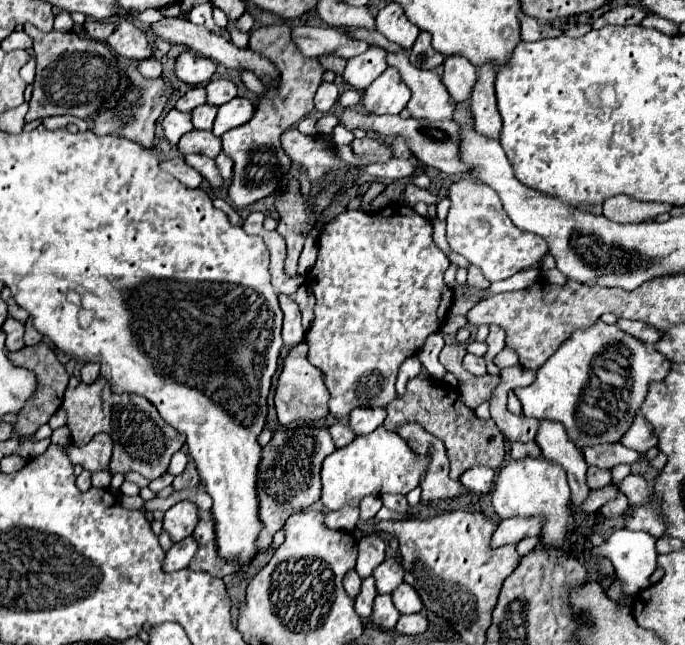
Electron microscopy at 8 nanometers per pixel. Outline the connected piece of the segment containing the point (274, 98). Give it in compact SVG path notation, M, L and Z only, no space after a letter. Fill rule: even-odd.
M288 24L254 30L250 34L250 48L276 64L276 68L280 70L280 84L278 88L268 88L268 96L260 98L260 106L250 122L222 136L224 152L234 160L234 178L228 194L238 208L270 196L280 188L282 178L288 176L290 158L280 146L280 136L284 130L288 130L314 110L314 94L324 74L318 58L306 58L300 54L296 44L292 42L292 30Z

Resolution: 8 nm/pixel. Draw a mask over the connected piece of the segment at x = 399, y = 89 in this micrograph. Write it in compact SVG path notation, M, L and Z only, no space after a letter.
M386 68L362 96L362 104L370 114L400 114L410 100L410 88L400 80L398 70Z

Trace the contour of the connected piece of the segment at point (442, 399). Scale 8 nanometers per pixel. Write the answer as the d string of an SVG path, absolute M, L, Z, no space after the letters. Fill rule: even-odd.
M416 376L408 382L406 394L396 396L386 410L388 416L384 420L384 426L388 430L394 430L404 422L418 422L426 432L444 442L446 456L450 460L450 478L454 480L458 480L458 476L472 466L488 466L496 470L502 464L504 458L502 432L496 428L496 424L476 418L474 412L462 404L456 388L450 388L446 384L432 384L424 376Z

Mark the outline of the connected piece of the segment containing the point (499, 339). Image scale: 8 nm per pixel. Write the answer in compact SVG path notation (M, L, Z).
M490 326L490 334L488 334L488 352L484 356L487 366L487 373L491 375L499 375L500 369L493 363L494 356L500 352L500 348L504 348L504 330L498 326Z

